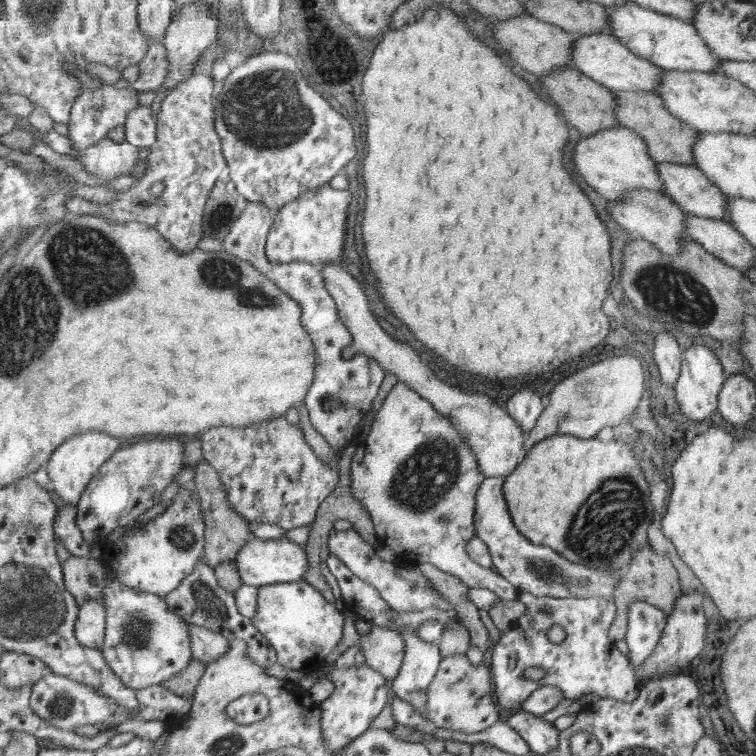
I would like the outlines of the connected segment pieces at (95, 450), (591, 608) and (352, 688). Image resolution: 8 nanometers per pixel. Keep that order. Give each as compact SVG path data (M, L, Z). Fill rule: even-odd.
M87 432L87 434L79 434L69 438L52 454L45 465L51 480L50 487L65 504L77 505L93 477L114 455L113 452L117 448L119 448L119 440L109 434L103 434L103 432Z
M523 592L519 598L528 606L525 616L522 616L513 627L502 634L498 643L493 648L490 662L493 665L494 685L497 687L498 704L507 710L520 709L526 700L543 686L558 686L565 699L577 700L583 694L597 694L601 698L616 698L625 702L633 702L640 696L641 682L636 675L635 666L629 661L629 657L617 650L615 642L610 638L610 628L617 616L617 605L611 598L604 596L592 596L591 598L549 598L539 597L529 592ZM544 608L551 609L556 616L543 613ZM557 622L561 622L565 628L566 637L562 643L555 644L547 641L545 631ZM540 666L544 668L546 675L536 681L526 674L527 669Z
M371 665L336 668L329 674L336 684L334 693L322 702L325 743L333 753L341 753L357 738L369 731L389 702L389 680Z

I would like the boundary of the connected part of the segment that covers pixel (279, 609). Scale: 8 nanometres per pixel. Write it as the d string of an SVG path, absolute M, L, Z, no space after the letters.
M301 580L295 582L283 582L260 587L258 611L252 618L254 625L269 639L272 648L278 654L278 664L293 670L310 671L317 669L329 658L331 652L341 644L343 640L343 628L345 628L345 616L337 610L335 603L331 603L320 590L312 584Z

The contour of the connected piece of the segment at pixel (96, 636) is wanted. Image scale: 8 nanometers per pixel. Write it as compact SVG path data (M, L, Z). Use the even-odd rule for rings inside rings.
M87 601L80 605L76 635L85 646L102 650L106 639L105 606L97 601Z

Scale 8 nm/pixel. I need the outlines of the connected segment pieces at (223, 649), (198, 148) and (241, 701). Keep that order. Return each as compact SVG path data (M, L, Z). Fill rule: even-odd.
M190 625L190 633L195 658L209 664L229 652L231 641L214 630L199 625Z
M193 74L191 78L179 83L162 101L157 114L157 142L149 147L151 153L144 162L147 164L146 173L138 178L134 186L122 193L116 192L113 200L103 204L90 204L87 200L72 196L65 202L67 212L75 215L99 215L105 217L111 224L137 221L154 226L164 235L168 242L181 253L193 252L197 249L199 240L204 236L204 214L210 194L219 180L219 174L228 167L228 159L224 155L224 143L215 128L215 108L213 108L213 90L216 83L213 76ZM161 182L164 190L158 195L151 194L151 186Z
M263 692L240 696L227 706L228 715L241 725L254 725L270 713L270 698Z

